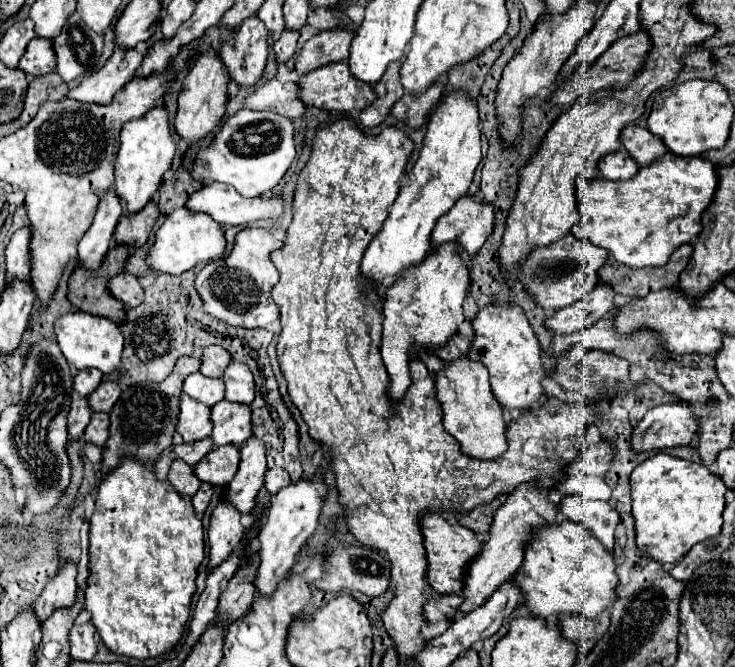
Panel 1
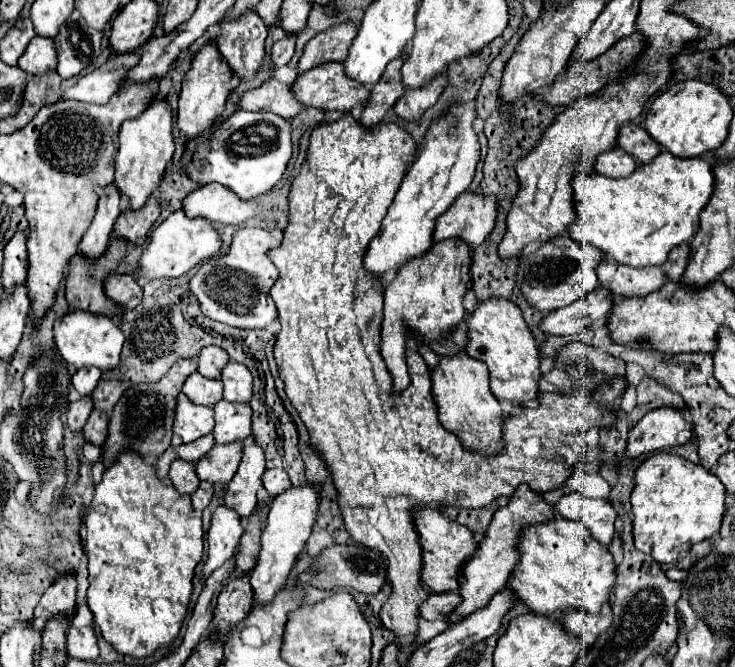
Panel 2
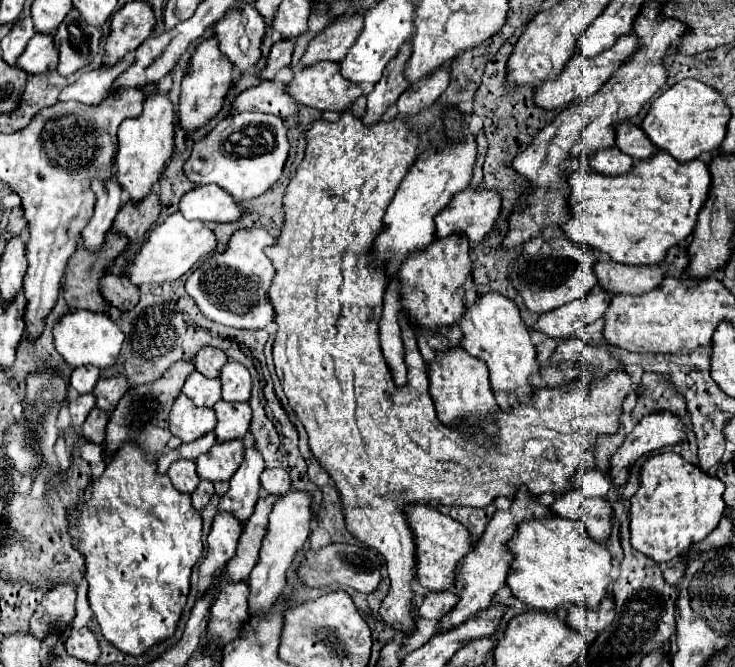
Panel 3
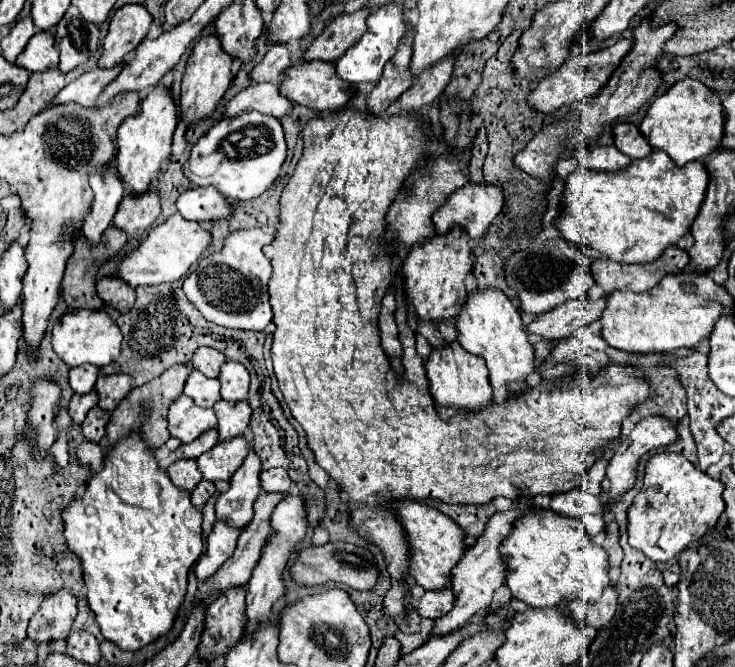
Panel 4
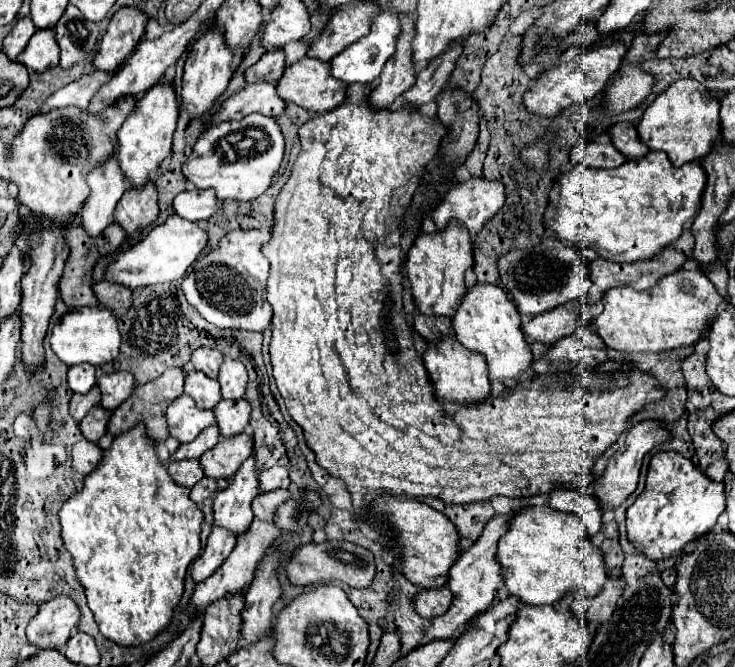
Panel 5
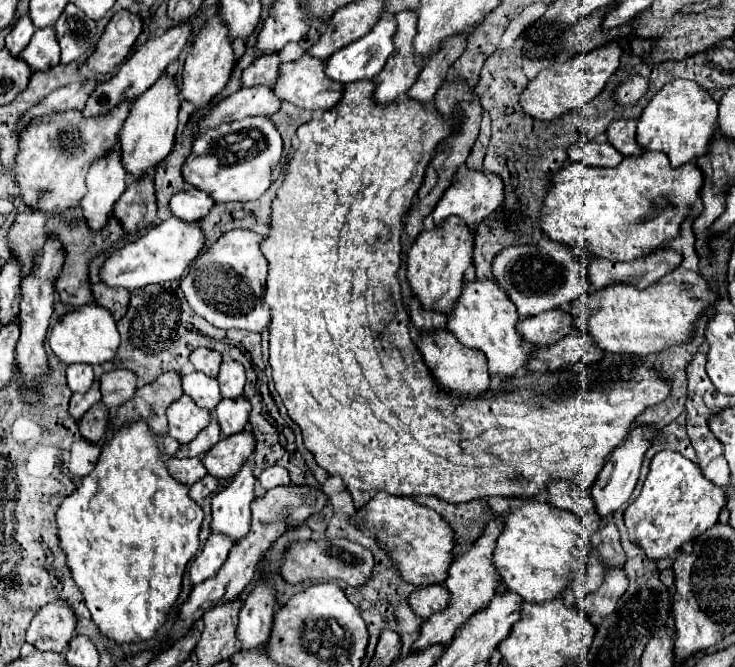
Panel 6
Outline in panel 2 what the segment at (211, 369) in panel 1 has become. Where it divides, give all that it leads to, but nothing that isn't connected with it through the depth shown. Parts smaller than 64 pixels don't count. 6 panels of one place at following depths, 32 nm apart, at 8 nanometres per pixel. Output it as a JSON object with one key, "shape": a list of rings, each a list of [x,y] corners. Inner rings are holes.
{"shape":[[[206,346],[200,350],[200,356],[198,356],[198,372],[206,378],[220,378],[228,360],[230,356],[222,348]]]}

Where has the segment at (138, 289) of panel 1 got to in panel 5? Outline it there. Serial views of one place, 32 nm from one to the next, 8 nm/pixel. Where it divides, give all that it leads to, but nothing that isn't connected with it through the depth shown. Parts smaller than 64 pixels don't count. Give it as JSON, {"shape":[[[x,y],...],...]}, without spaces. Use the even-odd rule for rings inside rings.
{"shape":[[[102,280],[102,282],[94,284],[94,294],[98,296],[100,304],[110,308],[116,316],[126,314],[132,306],[132,290],[126,288],[124,284]]]}

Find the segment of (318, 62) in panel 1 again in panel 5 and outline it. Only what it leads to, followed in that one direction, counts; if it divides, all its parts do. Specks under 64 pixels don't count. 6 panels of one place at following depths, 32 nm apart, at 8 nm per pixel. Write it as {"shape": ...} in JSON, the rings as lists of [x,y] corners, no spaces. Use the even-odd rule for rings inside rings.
{"shape":[[[364,2],[350,10],[338,10],[326,24],[318,40],[312,42],[306,56],[326,62],[336,58],[340,52],[344,52],[350,44],[354,44],[370,30],[370,18],[376,16],[376,12],[378,8],[370,2]]]}

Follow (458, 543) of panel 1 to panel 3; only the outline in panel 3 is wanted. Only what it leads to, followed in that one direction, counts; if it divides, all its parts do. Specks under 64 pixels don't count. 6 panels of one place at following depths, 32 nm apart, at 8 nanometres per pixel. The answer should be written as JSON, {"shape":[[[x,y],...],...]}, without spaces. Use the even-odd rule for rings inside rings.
{"shape":[[[422,504],[408,506],[406,516],[418,544],[418,582],[430,592],[454,592],[454,570],[460,564],[460,560],[474,548],[468,528],[452,520],[450,516],[440,514],[436,508]]]}

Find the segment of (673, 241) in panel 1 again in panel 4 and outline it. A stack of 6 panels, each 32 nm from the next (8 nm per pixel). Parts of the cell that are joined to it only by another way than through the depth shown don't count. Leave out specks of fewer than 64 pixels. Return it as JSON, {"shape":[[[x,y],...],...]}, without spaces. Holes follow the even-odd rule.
{"shape":[[[654,150],[650,158],[634,160],[632,166],[620,174],[594,172],[586,166],[580,166],[576,172],[572,172],[572,176],[564,180],[562,216],[554,222],[554,226],[568,242],[584,248],[594,248],[614,262],[648,264],[658,260],[668,246],[674,246],[682,236],[690,232],[702,200],[706,198],[706,188],[708,172],[700,160],[676,166],[674,160],[670,160],[670,156],[662,150]]]}

